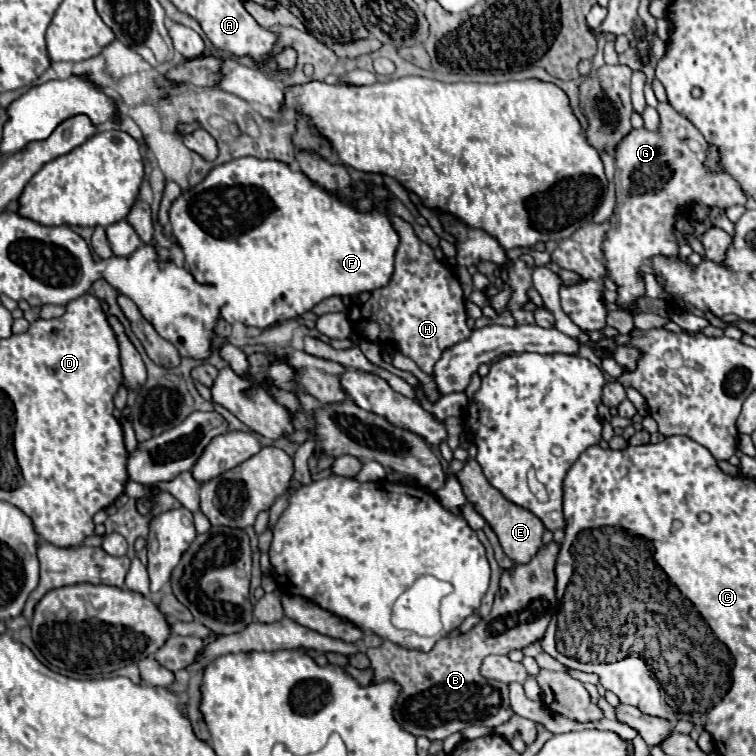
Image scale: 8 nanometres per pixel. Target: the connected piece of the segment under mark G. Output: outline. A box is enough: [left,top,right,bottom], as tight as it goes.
[602,102,746,312]

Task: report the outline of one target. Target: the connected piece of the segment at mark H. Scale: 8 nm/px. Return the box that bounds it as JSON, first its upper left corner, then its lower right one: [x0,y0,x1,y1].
[350,216,470,374]

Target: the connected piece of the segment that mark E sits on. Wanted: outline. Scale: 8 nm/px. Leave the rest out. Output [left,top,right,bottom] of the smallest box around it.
[456,458,544,564]

